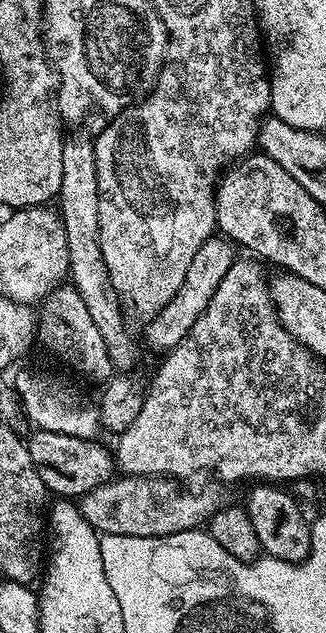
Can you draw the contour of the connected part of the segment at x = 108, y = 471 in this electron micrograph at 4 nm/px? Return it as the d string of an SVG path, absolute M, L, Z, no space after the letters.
M38 429L32 432L31 439L26 440L27 452L39 471L41 481L52 496L82 497L116 478L117 464L114 454L108 448L106 451L99 441Z

